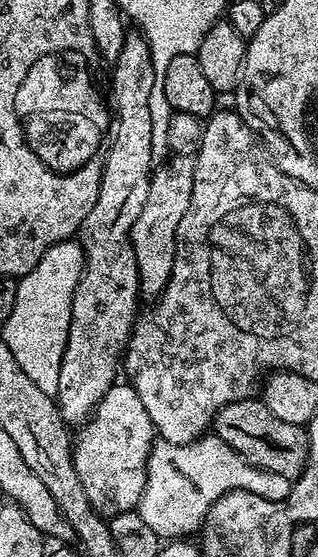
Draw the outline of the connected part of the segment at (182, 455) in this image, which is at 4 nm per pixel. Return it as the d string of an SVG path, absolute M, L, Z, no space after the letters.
M205 435L185 445L157 440L148 456L146 487L142 491L138 511L142 515L143 521L154 530L154 535L158 535L162 539L184 539L189 535L199 534L213 503L222 499L230 491L241 489L258 495L262 499L282 503L290 495L292 484L291 480L283 478L282 475L246 463L242 459L242 455L238 455L238 451L234 451L234 447L222 443L222 439L215 435Z

